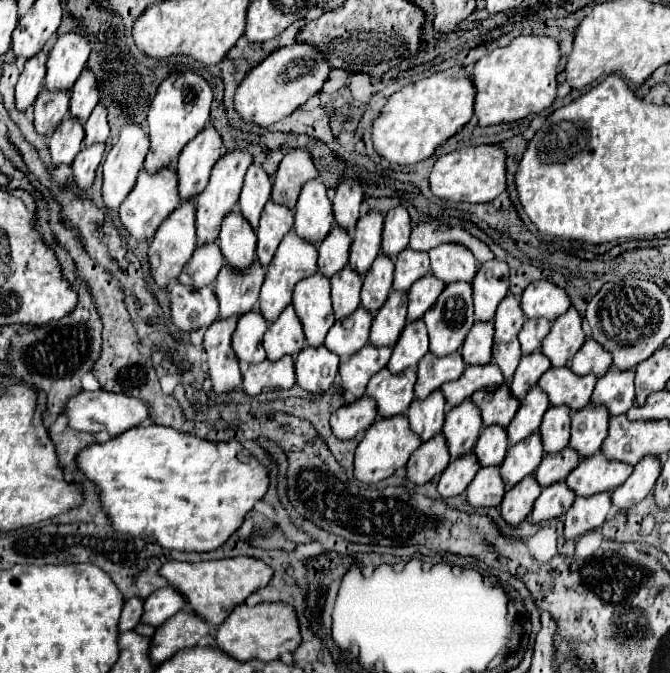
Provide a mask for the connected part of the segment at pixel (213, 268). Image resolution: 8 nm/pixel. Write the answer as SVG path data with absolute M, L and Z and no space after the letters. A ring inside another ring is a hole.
M215 242L209 246L197 246L193 258L189 258L185 270L181 270L179 282L189 284L193 288L213 284L221 266L223 266L223 254Z

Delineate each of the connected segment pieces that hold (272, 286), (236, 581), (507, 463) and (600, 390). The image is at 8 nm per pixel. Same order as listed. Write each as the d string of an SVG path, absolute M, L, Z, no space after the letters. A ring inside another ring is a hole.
M291 230L279 244L271 264L267 266L267 276L261 288L261 298L259 298L259 310L265 316L265 320L275 322L277 316L285 310L287 304L291 304L291 294L293 288L299 280L313 276L317 272L317 248L309 242L305 242L303 238L297 238L297 234Z
M249 556L193 562L193 564L171 560L163 564L161 576L167 578L167 582L187 598L193 612L203 616L211 626L219 626L233 612L233 608L237 608L237 604L243 604L255 590L265 588L269 584L273 576L273 568L267 566L263 560Z
M531 434L531 438L525 438L525 442L511 446L501 464L501 476L507 482L507 490L525 476L533 474L541 464L541 460L543 460L541 434Z
M613 366L597 380L595 392L591 402L607 406L611 416L625 414L635 400L635 388L633 388L635 372L629 370L613 370Z

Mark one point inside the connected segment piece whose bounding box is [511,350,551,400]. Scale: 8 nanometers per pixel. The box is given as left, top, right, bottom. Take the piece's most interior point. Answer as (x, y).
(533, 366)

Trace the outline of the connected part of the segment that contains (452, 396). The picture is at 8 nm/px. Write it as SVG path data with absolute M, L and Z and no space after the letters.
M489 362L485 366L467 366L461 378L457 382L447 382L441 386L445 398L447 398L447 410L461 404L465 398L469 398L477 390L495 390L505 382L501 370L497 370L497 364Z

